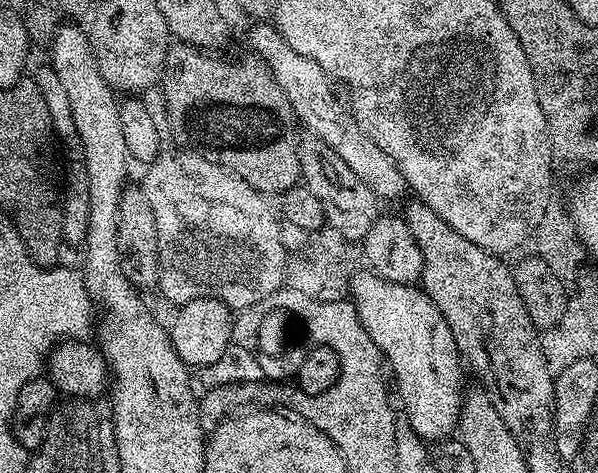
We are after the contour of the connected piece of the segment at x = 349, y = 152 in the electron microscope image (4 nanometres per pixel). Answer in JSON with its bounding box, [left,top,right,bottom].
[249,22,406,201]

